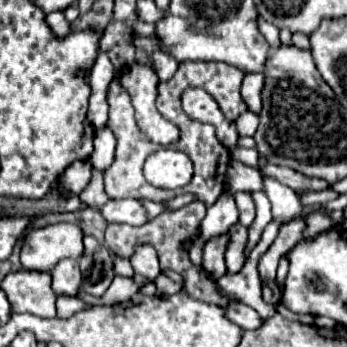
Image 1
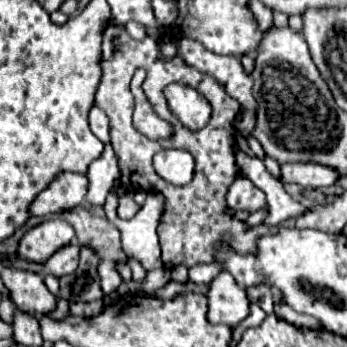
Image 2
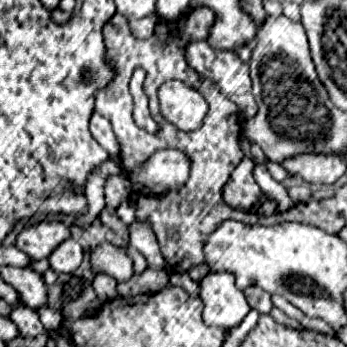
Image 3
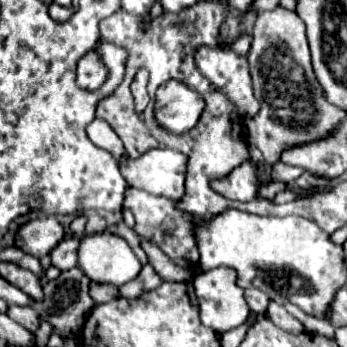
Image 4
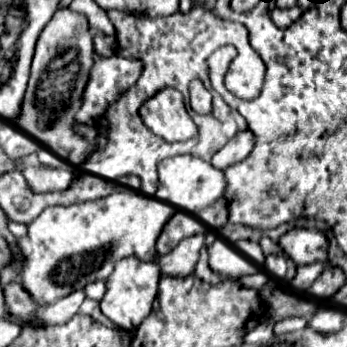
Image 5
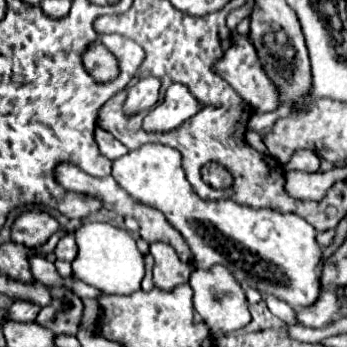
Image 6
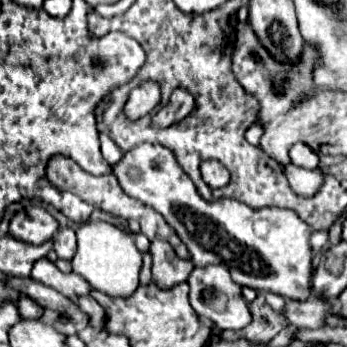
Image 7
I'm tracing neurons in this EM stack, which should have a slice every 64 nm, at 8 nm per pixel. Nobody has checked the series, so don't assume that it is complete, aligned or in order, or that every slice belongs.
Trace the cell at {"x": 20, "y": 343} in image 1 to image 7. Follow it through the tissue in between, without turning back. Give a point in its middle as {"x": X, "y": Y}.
{"x": 28, "y": 310}

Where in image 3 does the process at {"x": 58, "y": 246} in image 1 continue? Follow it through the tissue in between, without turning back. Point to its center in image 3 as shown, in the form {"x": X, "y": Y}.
{"x": 41, "y": 241}

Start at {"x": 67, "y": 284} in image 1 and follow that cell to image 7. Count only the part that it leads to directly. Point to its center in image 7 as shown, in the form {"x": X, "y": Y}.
{"x": 65, "y": 244}

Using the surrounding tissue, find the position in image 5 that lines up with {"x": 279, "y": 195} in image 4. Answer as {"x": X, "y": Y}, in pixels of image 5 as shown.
{"x": 71, "y": 186}

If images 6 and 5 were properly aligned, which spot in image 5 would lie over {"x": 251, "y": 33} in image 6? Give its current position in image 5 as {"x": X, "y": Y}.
{"x": 91, "y": 42}

